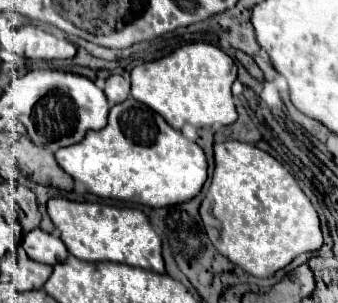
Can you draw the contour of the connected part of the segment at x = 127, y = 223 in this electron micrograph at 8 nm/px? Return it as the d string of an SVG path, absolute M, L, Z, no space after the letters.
M54 197L48 201L48 215L60 231L60 239L64 241L66 249L78 259L114 261L146 271L164 273L160 237L154 233L146 215L140 209Z

